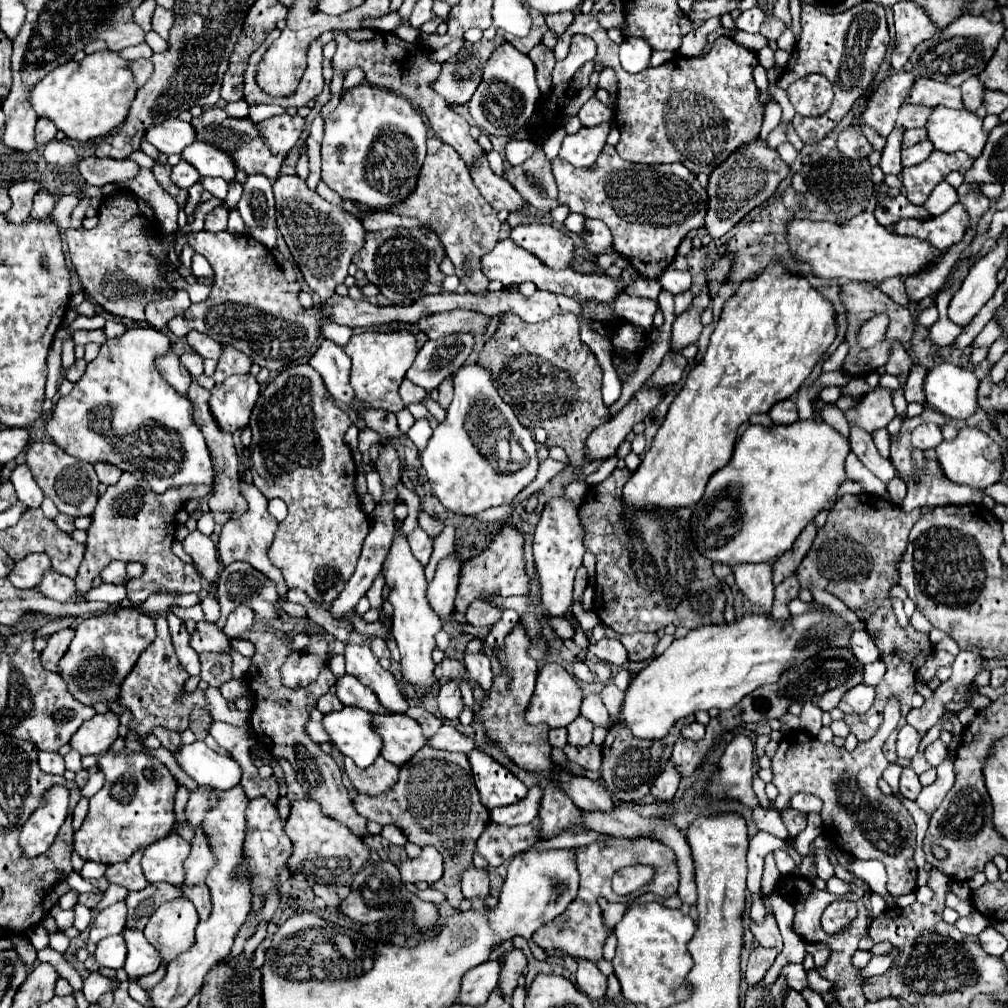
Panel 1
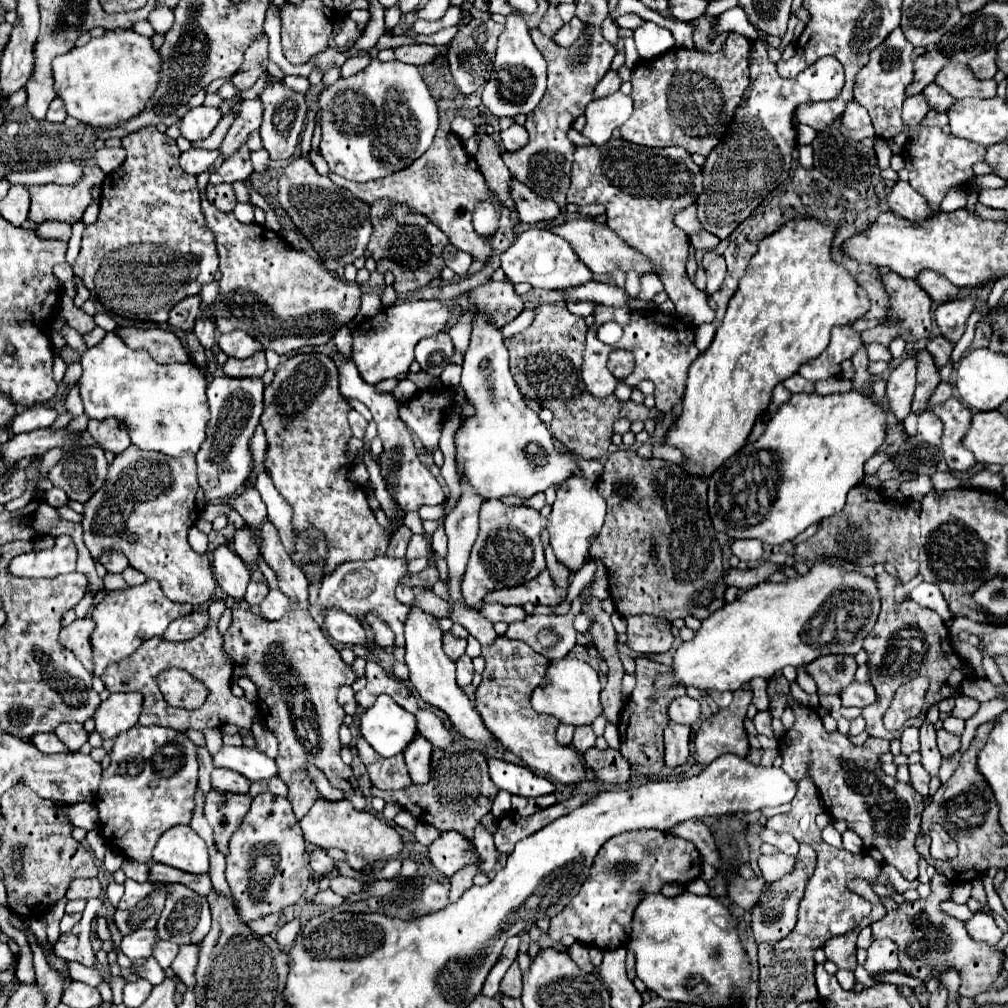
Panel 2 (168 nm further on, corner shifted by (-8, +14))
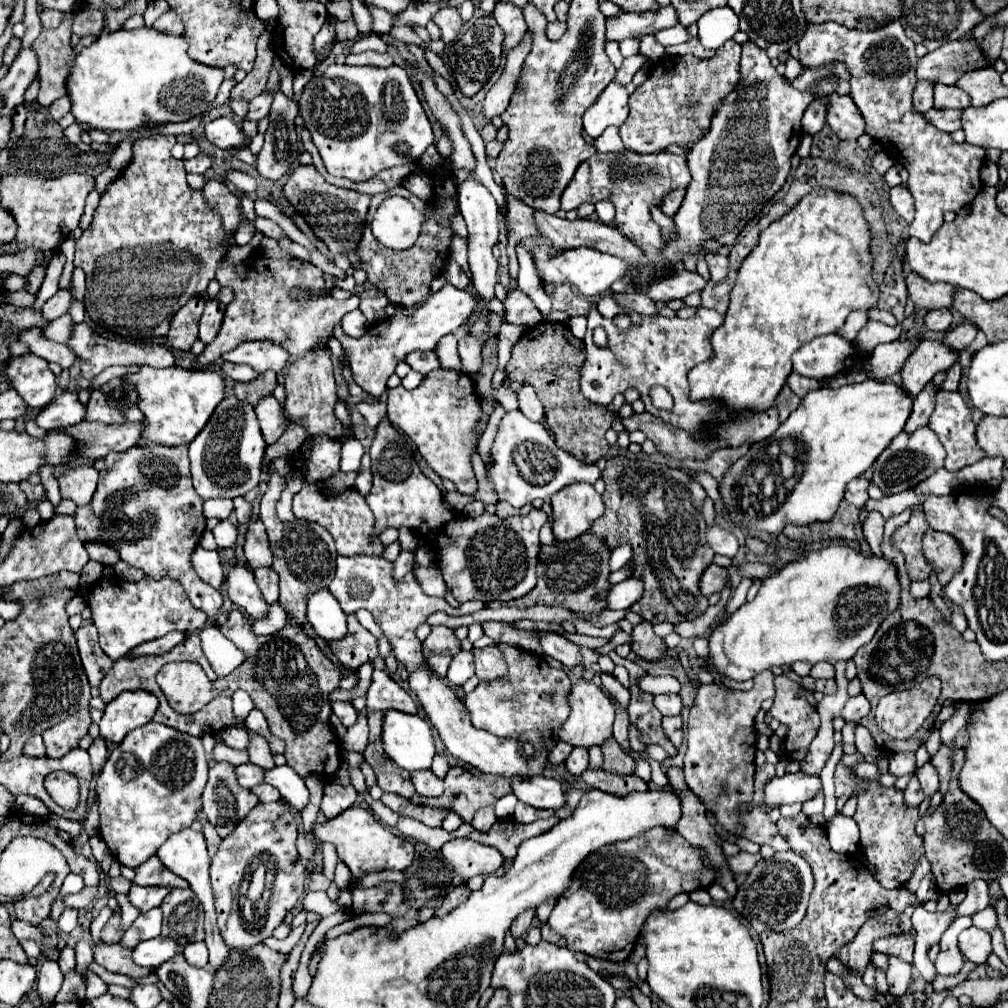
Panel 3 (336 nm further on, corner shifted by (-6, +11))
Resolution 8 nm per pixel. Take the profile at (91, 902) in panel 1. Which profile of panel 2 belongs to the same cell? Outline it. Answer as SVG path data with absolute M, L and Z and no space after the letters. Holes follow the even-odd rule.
M78 878L78 880L72 880L68 892L66 892L66 898L68 900L76 900L76 898L98 898L102 894L102 888L100 888L100 882L98 878Z

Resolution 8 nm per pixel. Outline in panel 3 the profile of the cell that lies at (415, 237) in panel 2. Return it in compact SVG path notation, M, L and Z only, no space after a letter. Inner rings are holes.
M396 187L384 195L374 195L370 209L368 209L368 217L366 217L366 229L360 241L360 247L356 251L356 255L362 259L362 269L368 273L368 281L372 285L376 285L380 291L386 291L386 295L390 297L392 303L396 305L404 305L404 307L414 307L422 301L426 301L426 297L430 295L430 281L434 277L438 277L442 273L442 267L448 259L448 251L450 251L450 239L452 239L452 231L448 227L440 227L438 223L434 223L432 219L426 219L420 231L420 237L416 239L416 243L408 249L408 251L392 251L386 249L384 245L380 245L380 241L372 235L370 231L370 219L374 215L374 211L378 209L378 205L390 197L390 195L402 195L406 199L412 199L412 205L422 211L424 215L428 215L428 207L424 201L420 201L418 197L414 197L408 189L404 187Z

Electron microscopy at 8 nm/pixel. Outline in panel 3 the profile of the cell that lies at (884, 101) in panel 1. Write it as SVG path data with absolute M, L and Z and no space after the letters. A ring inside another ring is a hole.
M952 41L944 47L924 55L918 61L916 77L918 81L930 83L944 83L954 85L964 73L986 67L988 61L980 51L980 43L976 41Z

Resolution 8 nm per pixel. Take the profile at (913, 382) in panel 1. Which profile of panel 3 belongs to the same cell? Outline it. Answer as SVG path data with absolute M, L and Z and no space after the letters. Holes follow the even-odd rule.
M962 323L962 325L954 327L954 329L950 329L950 331L944 335L942 343L944 343L946 347L950 347L952 351L960 353L962 349L966 349L966 347L968 347L968 345L974 341L976 331L978 331L978 329L976 329L976 325Z

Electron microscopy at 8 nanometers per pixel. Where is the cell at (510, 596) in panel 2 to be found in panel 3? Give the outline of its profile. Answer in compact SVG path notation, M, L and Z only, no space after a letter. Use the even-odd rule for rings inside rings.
M592 531L572 541L554 541L550 547L542 547L538 557L542 561L538 563L536 587L528 595L524 595L524 599L514 599L512 603L488 603L490 609L498 609L504 605L526 609L536 603L566 607L576 613L600 613L604 609L606 593L610 589L608 585L610 551L608 547L604 547L604 543L596 535L592 535ZM550 569L552 569L552 575L550 575Z

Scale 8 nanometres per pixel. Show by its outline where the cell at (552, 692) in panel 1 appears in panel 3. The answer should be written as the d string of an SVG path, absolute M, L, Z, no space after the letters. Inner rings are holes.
M578 679L568 695L568 705L570 705L570 715L564 721L564 725L558 731L558 737L574 747L590 747L590 745L600 745L604 739L612 737L612 723L614 723L614 707L606 693L594 685L592 681Z

